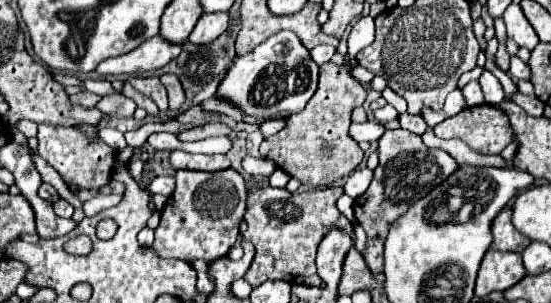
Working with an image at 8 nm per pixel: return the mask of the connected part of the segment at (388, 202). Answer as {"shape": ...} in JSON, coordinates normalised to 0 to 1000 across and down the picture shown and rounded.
{"shape":[[[706,426],[688,459],[688,545],[681,558],[681,584],[670,624],[644,657],[641,690],[648,736],[666,769],[666,809],[659,828],[659,855],[677,908],[695,894],[695,802],[706,749],[717,723],[728,716],[757,657],[768,657],[779,624],[800,611],[822,564],[829,564],[829,531],[804,492],[775,485],[760,446],[735,426]]]}

